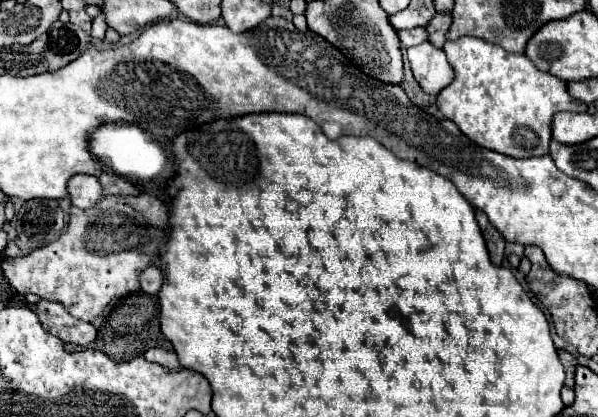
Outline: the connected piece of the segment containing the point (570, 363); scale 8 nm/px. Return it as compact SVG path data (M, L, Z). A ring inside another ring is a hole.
M565 350L559 352L559 358L561 358L561 362L563 362L563 366L565 366L565 372L567 372L565 386L573 390L573 388L575 388L575 368L577 368L577 360L575 360L575 356L571 356L571 354L565 352Z

